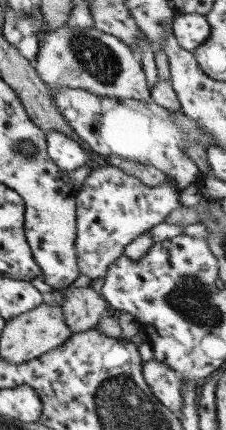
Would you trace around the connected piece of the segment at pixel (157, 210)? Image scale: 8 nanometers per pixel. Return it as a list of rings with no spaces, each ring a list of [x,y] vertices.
[[[102,162],[90,166],[89,174],[83,179],[81,187],[75,192],[75,250],[76,250],[76,265],[79,267],[81,275],[71,285],[53,289],[52,292],[44,293],[43,302],[60,302],[63,298],[63,291],[66,288],[73,288],[80,284],[97,285],[100,279],[106,275],[107,265],[111,264],[117,257],[123,255],[123,249],[135,237],[141,233],[149,231],[155,225],[162,223],[172,210],[178,208],[179,204],[179,189],[176,180],[170,176],[165,176],[165,180],[157,186],[143,188],[139,181],[131,175],[126,175],[121,169],[112,167],[106,162]]]

